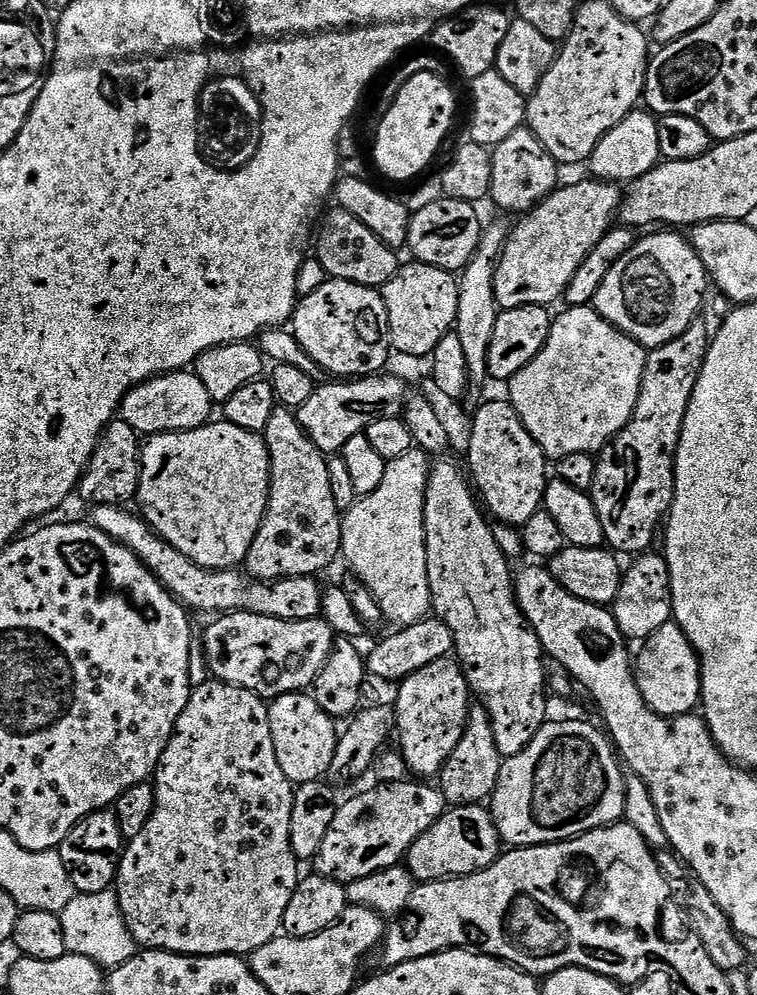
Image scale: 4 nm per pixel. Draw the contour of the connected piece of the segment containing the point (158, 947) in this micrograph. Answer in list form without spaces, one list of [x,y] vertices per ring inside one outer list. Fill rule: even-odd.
[[[208,678],[205,684],[197,683],[193,687],[192,697],[186,702],[186,710],[182,710],[176,729],[172,731],[170,742],[160,759],[160,766],[154,773],[154,787],[154,814],[146,830],[131,837],[130,843],[125,847],[114,885],[124,920],[137,945],[158,952],[177,952],[183,956],[247,957],[281,935],[286,906],[290,906],[290,900],[296,893],[296,885],[302,879],[302,864],[292,849],[290,832],[296,794],[292,781],[286,778],[286,774],[282,774],[282,766],[278,766],[278,754],[274,750],[274,738],[270,734],[268,704],[250,690],[235,688],[215,678]]]

